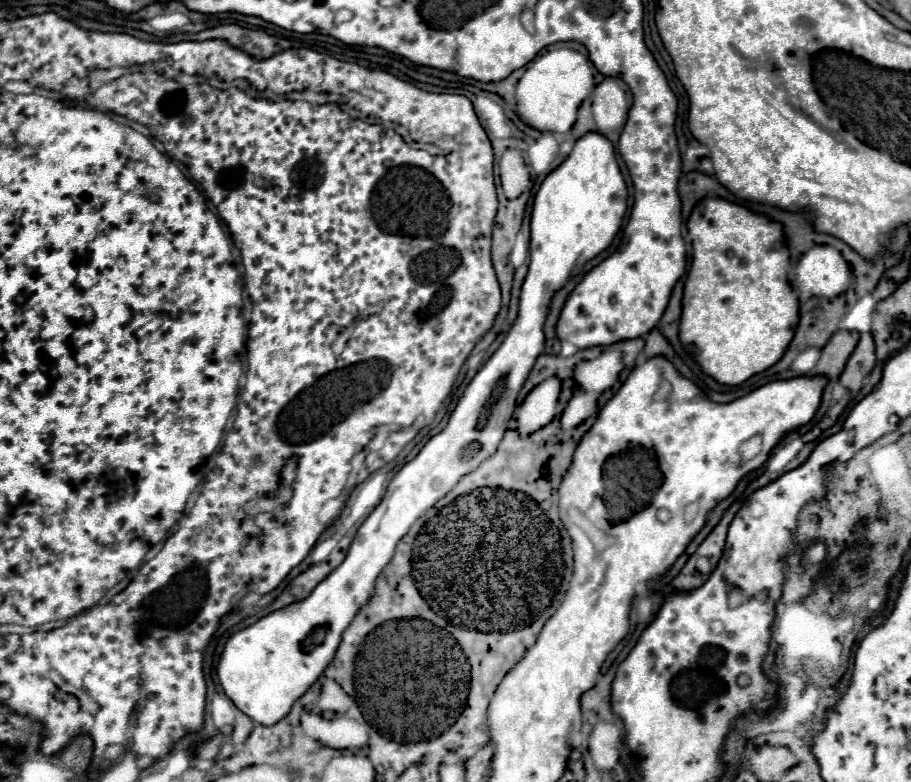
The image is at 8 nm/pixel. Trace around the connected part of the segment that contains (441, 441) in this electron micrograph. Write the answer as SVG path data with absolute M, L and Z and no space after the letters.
M598 132L584 134L576 140L566 160L544 178L534 196L530 218L530 266L520 292L518 318L498 350L462 392L446 428L432 436L418 456L396 472L382 502L358 528L344 562L330 572L308 598L270 612L228 638L216 668L220 686L236 708L256 724L272 726L290 712L292 704L332 662L342 632L348 628L358 608L372 596L374 582L382 568L392 560L398 540L426 508L432 508L464 474L478 468L484 458L496 452L508 420L512 418L516 396L536 358L544 350L542 324L552 294L576 276L590 258L610 246L622 226L626 208L626 182L614 158L612 142Z

